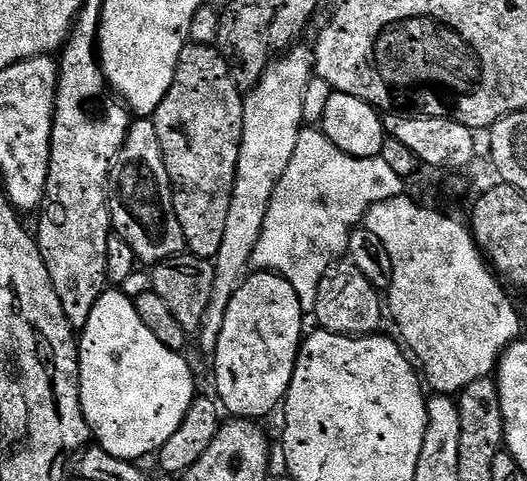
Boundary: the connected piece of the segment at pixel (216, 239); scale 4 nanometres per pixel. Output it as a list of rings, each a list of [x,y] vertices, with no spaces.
[[[191,42],[181,50],[173,86],[169,86],[169,94],[165,94],[153,117],[163,161],[169,170],[171,188],[175,192],[177,222],[181,222],[186,251],[203,260],[214,261],[217,250],[221,250],[221,238],[225,238],[225,218],[229,218],[229,202],[235,185],[235,171],[243,137],[244,99],[244,93],[218,47]]]

